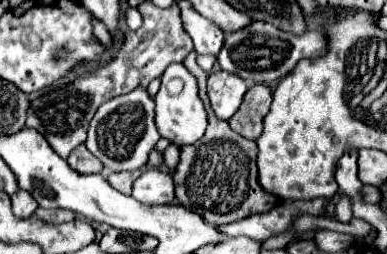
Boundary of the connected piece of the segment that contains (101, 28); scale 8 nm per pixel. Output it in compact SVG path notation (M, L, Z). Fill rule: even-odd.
M92 17L92 26L93 33L100 42L102 42L104 45L108 45L108 43L112 41L112 39L110 39L110 34L104 24L94 17Z

